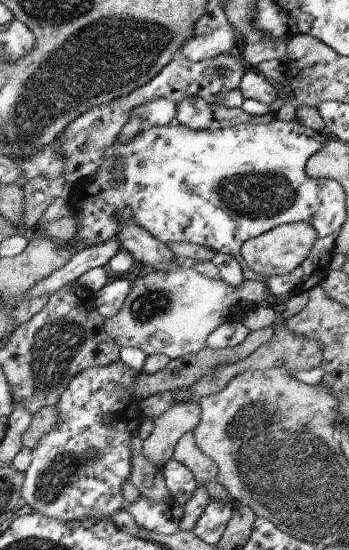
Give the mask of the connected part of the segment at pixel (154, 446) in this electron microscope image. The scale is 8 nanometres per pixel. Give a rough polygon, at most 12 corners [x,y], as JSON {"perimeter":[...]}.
{"perimeter":[[200,400],[152,418],[142,454],[159,469],[183,434],[202,420]]}

